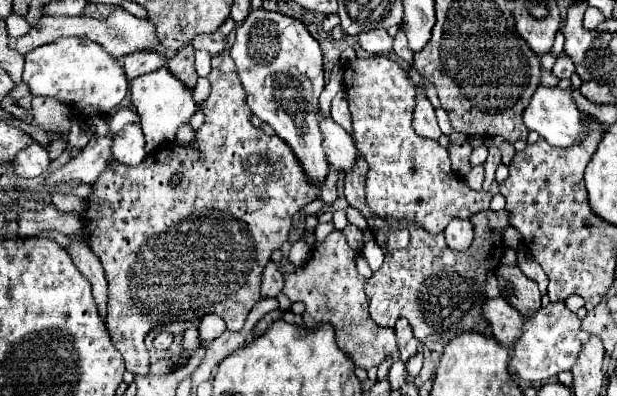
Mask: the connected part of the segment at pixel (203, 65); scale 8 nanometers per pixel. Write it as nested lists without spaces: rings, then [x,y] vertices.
[[[195,51],[195,69],[199,77],[207,77],[211,71],[211,55],[205,51]]]

